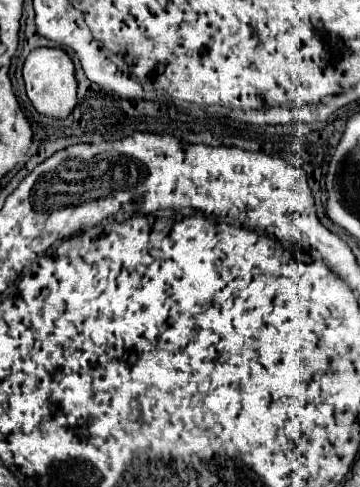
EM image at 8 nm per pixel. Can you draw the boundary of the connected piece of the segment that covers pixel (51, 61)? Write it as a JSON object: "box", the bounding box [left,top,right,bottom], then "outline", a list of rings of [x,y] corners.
{"box":[23,49,77,119],"outline":[[[33,49],[23,65],[23,81],[29,101],[33,103],[35,111],[53,117],[53,119],[65,119],[77,105],[77,81],[75,81],[75,69],[69,59],[69,55],[61,49]]]}

